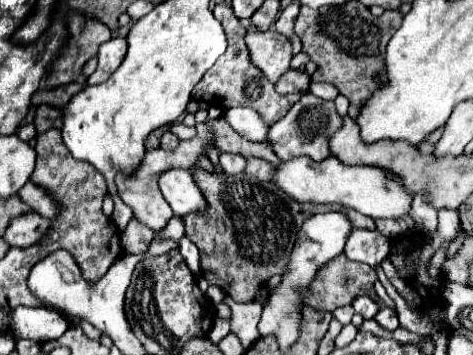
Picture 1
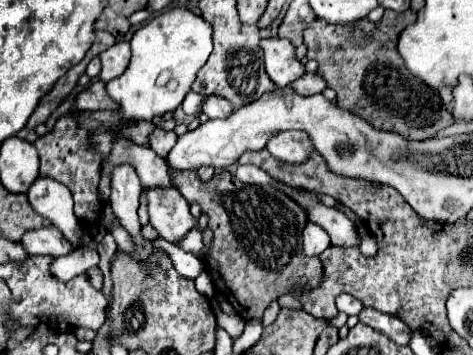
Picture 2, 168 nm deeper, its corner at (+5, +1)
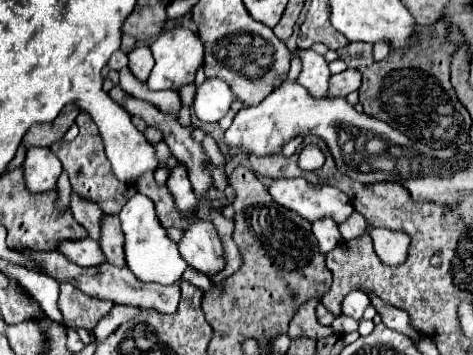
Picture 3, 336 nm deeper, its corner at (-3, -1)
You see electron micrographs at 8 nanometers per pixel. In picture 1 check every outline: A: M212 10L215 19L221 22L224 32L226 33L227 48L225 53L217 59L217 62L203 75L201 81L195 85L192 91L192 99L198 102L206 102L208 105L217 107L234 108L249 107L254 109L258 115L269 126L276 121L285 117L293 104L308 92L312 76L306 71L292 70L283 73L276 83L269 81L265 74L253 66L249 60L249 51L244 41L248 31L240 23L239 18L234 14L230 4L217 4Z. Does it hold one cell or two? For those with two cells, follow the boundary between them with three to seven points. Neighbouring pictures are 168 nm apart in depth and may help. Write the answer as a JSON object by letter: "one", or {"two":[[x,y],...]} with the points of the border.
{"A":{"two":[[274,83],[273,87],[280,94],[289,94],[297,91],[303,92]]}}

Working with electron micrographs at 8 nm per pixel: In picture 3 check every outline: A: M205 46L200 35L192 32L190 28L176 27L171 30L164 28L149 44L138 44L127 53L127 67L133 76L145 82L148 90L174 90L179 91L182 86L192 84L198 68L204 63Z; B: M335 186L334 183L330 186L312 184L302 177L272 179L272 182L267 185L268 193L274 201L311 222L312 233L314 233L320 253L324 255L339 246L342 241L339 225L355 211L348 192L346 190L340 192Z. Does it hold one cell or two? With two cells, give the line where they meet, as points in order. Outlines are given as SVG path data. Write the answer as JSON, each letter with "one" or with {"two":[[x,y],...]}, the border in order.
{"A":{"two":[[148,44],[154,64],[145,81]]},"B":{"two":[[311,222],[325,216],[330,217],[338,225]]}}

